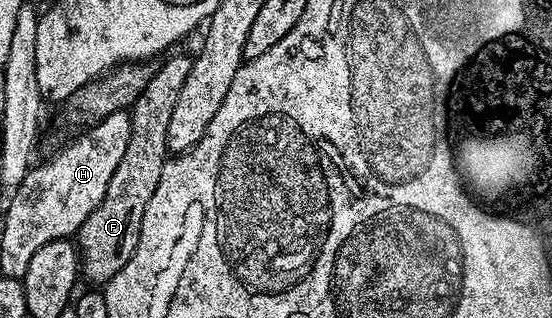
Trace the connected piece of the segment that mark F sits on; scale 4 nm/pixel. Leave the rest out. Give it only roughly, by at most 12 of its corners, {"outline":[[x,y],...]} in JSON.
{"outline":[[167,57],[132,104],[130,143],[74,234],[107,283],[138,247],[170,161],[166,130],[192,57]]}

